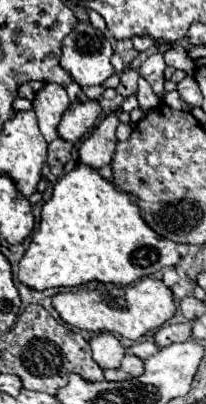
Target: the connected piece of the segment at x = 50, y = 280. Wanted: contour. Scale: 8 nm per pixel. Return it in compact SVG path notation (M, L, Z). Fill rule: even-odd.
M78 164L54 186L54 196L42 206L42 220L38 230L32 234L32 242L20 260L18 278L34 290L58 288L58 286L78 286L90 280L114 282L114 284L132 284L144 276L150 276L166 266L176 266L180 256L176 244L168 238L158 236L140 216L136 196L116 188L112 180L100 176L88 164Z

